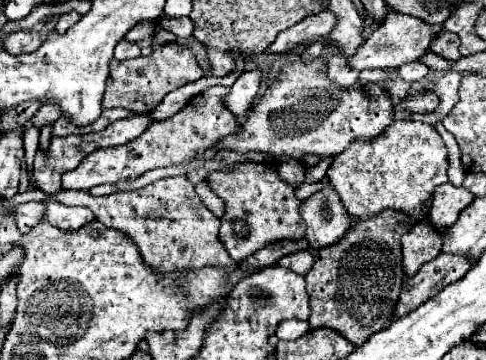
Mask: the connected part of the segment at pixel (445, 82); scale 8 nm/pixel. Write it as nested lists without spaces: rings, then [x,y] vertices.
[[[446,72],[436,84],[434,84],[434,92],[440,98],[438,108],[432,114],[420,114],[420,116],[412,116],[412,120],[420,120],[426,124],[436,124],[442,122],[444,116],[454,108],[454,104],[458,102],[458,86],[460,86],[462,76],[458,72]]]

